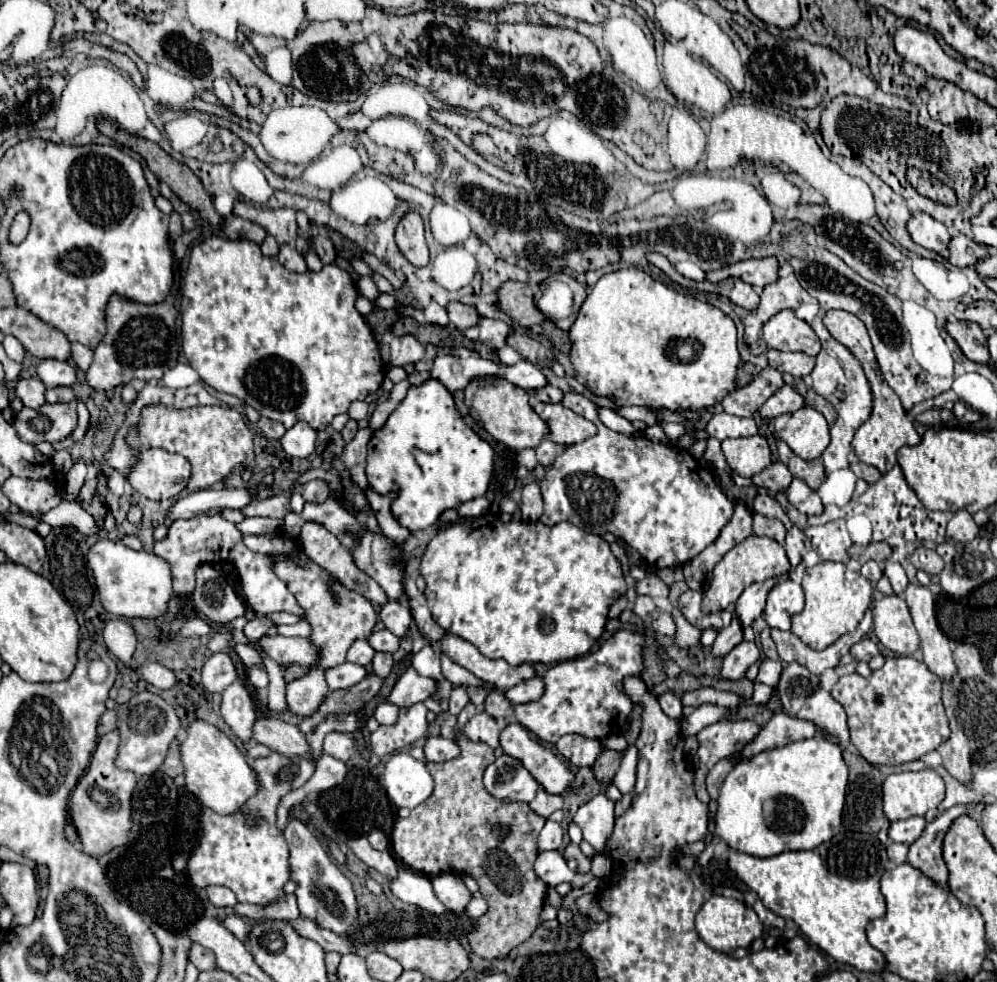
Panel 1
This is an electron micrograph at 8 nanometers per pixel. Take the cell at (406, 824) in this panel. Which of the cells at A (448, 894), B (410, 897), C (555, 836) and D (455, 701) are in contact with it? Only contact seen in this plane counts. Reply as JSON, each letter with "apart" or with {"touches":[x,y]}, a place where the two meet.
{"A":{"touches":[446,872]},"B":{"touches":[417,871]},"C":{"touches":[538,835]},"D":{"touches":[462,708]}}

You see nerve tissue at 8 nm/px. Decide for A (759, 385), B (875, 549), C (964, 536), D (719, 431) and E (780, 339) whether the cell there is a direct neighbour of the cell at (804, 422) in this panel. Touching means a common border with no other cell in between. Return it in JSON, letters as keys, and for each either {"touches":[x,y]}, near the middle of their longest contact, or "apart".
{"A":"apart","B":"apart","C":"apart","D":"apart","E":"apart"}

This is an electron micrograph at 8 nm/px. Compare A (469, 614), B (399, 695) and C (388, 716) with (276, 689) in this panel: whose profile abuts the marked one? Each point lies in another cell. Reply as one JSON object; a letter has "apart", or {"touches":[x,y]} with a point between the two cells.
{"A":"apart","B":"apart","C":"apart"}

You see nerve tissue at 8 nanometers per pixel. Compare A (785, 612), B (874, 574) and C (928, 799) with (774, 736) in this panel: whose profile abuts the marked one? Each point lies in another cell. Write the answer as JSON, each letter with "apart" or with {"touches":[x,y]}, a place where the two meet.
{"A":"apart","B":"apart","C":"apart"}

